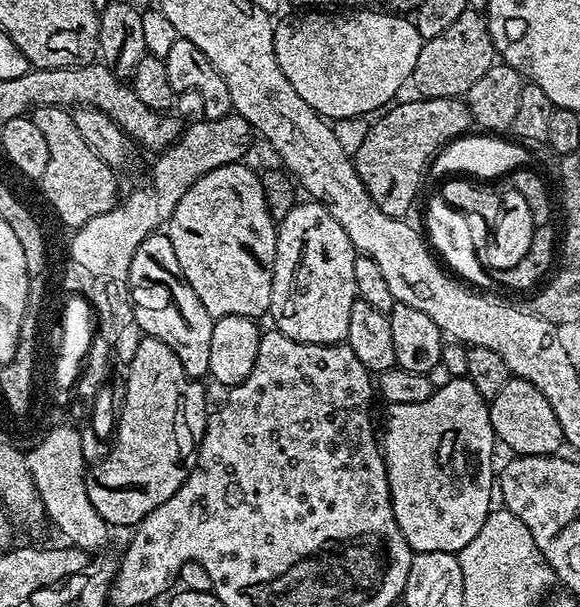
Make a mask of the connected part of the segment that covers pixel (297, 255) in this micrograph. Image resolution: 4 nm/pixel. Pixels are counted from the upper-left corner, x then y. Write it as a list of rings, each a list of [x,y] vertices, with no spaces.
[[[311,199],[297,203],[278,222],[276,230],[276,254],[272,264],[272,290],[270,291],[271,324],[282,335],[298,343],[338,345],[347,338],[350,327],[350,307],[358,300],[354,283],[354,263],[357,250],[350,243],[350,235],[342,231],[342,223],[330,215],[325,205]]]

